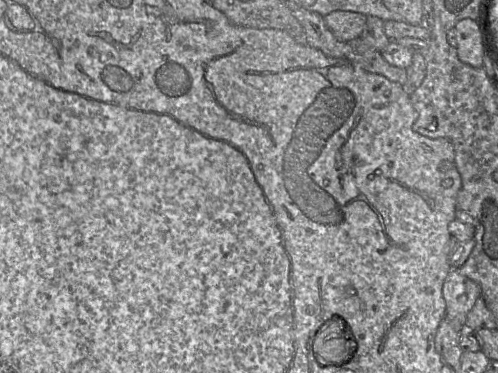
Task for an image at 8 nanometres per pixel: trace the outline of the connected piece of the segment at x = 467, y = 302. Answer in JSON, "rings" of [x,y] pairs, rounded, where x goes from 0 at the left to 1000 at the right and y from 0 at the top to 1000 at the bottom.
{"rings":[[[906,721],[890,759],[888,786],[896,812],[896,850],[910,869],[932,879],[938,842],[966,794],[964,764],[924,735],[920,721]]]}

